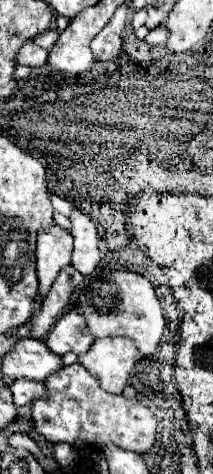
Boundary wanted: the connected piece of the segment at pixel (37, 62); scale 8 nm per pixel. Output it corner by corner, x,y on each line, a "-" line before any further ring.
27,40
19,52
17,52
17,64
23,66
42,66
47,62
47,50
35,46
31,40

